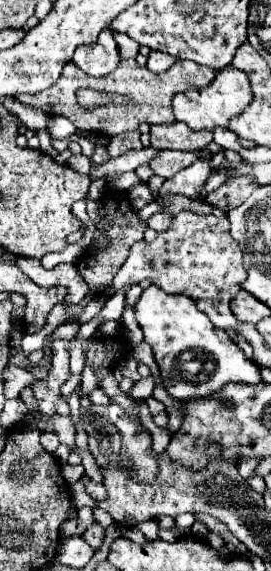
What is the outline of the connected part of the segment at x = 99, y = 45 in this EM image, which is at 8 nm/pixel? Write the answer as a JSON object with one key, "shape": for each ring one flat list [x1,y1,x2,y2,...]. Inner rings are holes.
{"shape":[[106,29,100,33,96,43,78,47,72,63,92,77,102,77,112,73,120,63,120,55,118,55,118,47,112,31]]}

